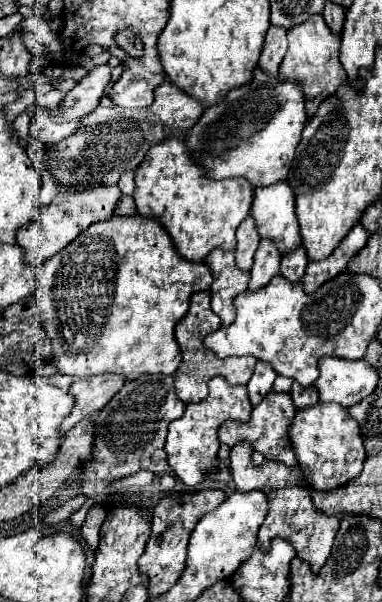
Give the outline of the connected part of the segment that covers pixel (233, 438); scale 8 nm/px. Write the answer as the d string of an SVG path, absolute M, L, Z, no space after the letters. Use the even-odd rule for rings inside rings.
M271 391L257 407L253 407L251 411L251 419L247 423L225 423L221 429L219 429L219 441L233 447L241 441L247 441L253 451L259 451L265 455L265 459L271 459L271 461L279 461L279 463L285 463L287 467L295 467L297 465L297 459L295 459L295 453L291 449L291 441L289 441L289 427L291 427L291 419L295 417L295 407L293 407L293 401L291 401L291 395L289 393L275 393Z

